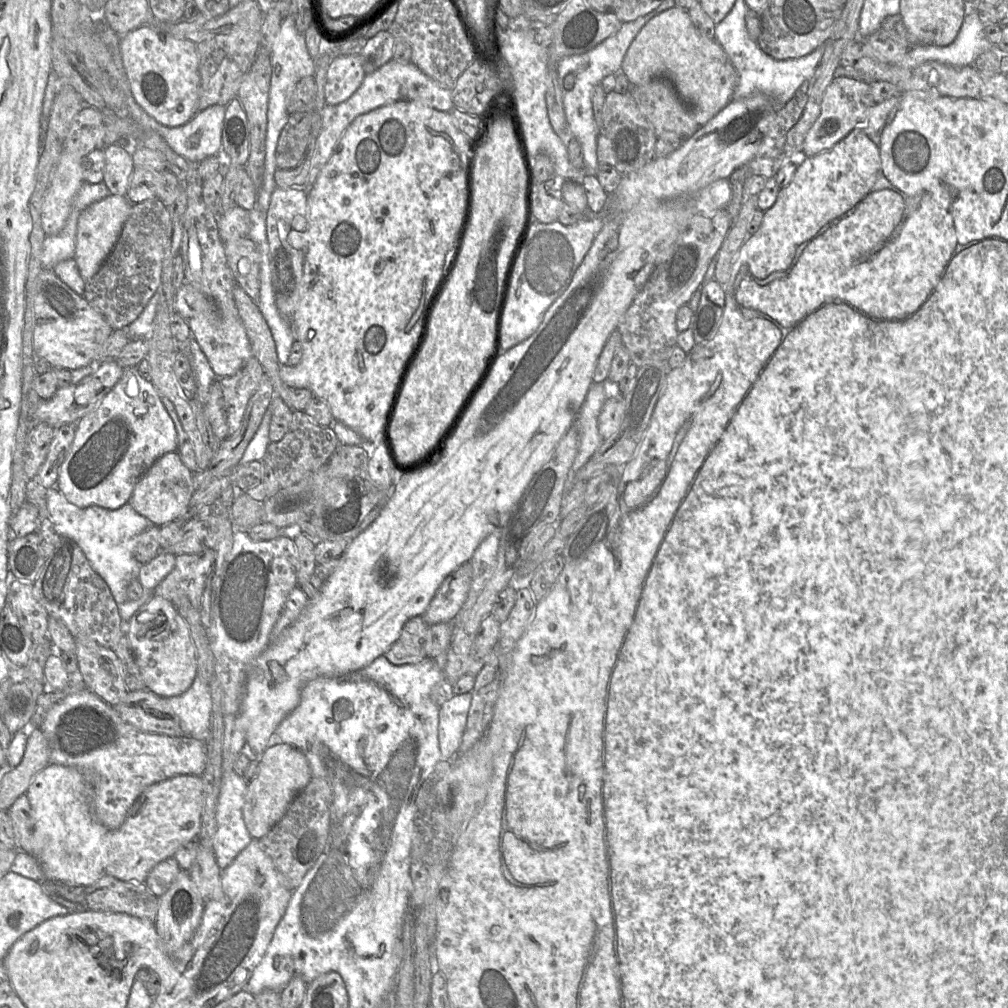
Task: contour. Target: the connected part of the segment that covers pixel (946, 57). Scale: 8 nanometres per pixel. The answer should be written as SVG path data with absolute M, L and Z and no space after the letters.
M968 5L959 33L950 45L916 45L910 48L898 65L915 68L929 61L937 61L964 67L973 65L979 55L993 49L996 49L996 45L987 39L984 24Z

